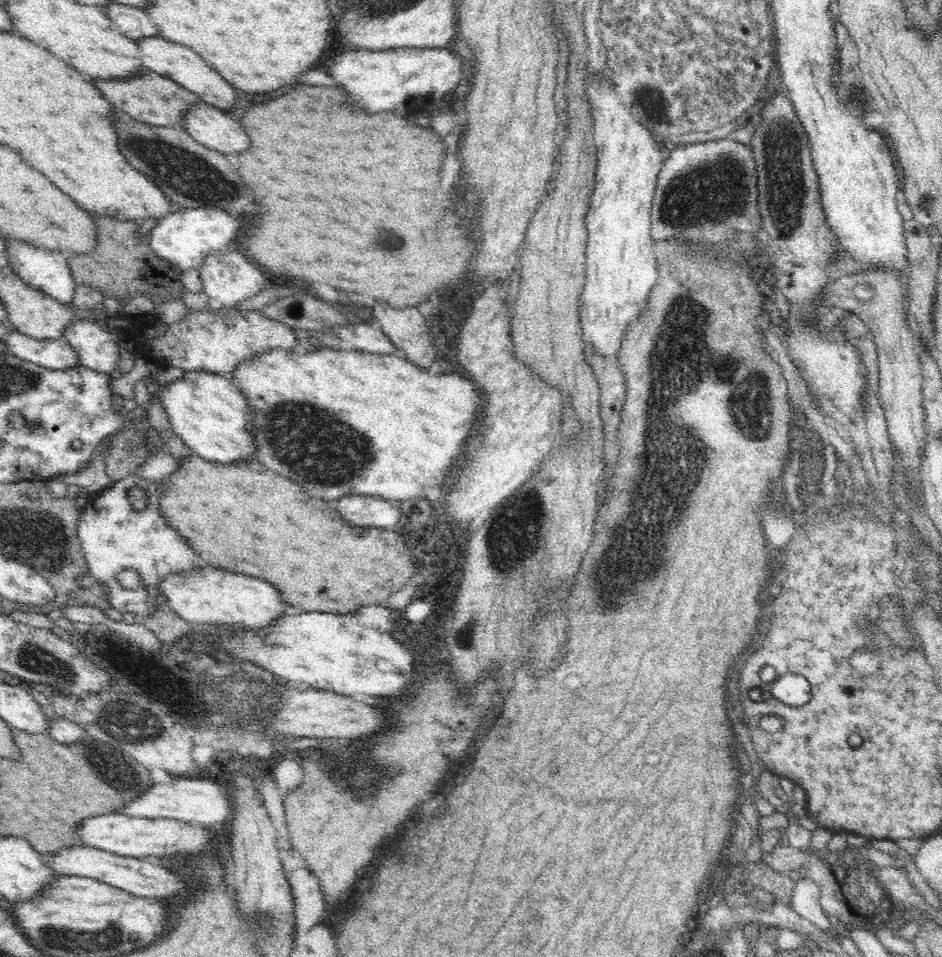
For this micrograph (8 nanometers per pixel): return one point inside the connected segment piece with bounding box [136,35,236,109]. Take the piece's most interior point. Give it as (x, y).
(173, 61)

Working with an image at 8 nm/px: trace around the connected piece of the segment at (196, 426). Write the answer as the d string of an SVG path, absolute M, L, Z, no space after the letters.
M193 370L186 371L184 376L162 388L152 399L157 395L160 406L169 418L171 430L193 454L224 464L253 458L256 443L249 431L253 429L253 412L232 380L216 373Z

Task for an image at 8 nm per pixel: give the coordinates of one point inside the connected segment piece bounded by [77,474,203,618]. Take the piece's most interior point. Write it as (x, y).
(114, 537)

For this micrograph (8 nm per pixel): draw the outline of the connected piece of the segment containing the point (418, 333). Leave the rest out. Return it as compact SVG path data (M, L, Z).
M371 300L375 324L378 325L390 342L405 354L405 358L420 368L428 369L434 362L435 350L432 348L430 328L424 316L416 308L392 307L390 304Z

